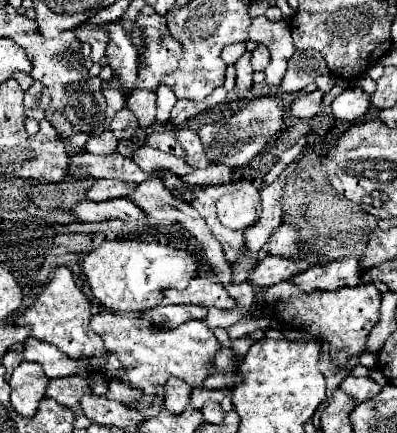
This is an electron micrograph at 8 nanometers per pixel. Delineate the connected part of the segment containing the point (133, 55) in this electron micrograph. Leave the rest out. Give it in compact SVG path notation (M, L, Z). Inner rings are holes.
M123 20L107 22L103 26L109 34L109 44L107 44L107 62L113 68L113 74L121 76L125 84L125 94L135 88L135 78L137 78L137 48L131 44Z

